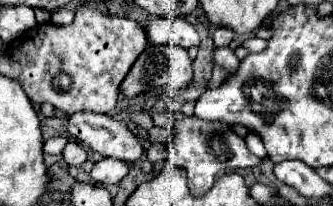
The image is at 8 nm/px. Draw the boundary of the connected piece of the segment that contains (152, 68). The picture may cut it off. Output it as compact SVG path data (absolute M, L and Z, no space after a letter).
M149 45L139 55L139 59L133 63L131 71L127 73L127 77L119 85L119 91L123 95L127 95L127 97L137 97L137 95L153 91L157 87L171 87L175 91L183 89L193 79L191 65L193 65L193 61L189 59L189 55L187 55L187 51L183 47L175 47L175 45Z

